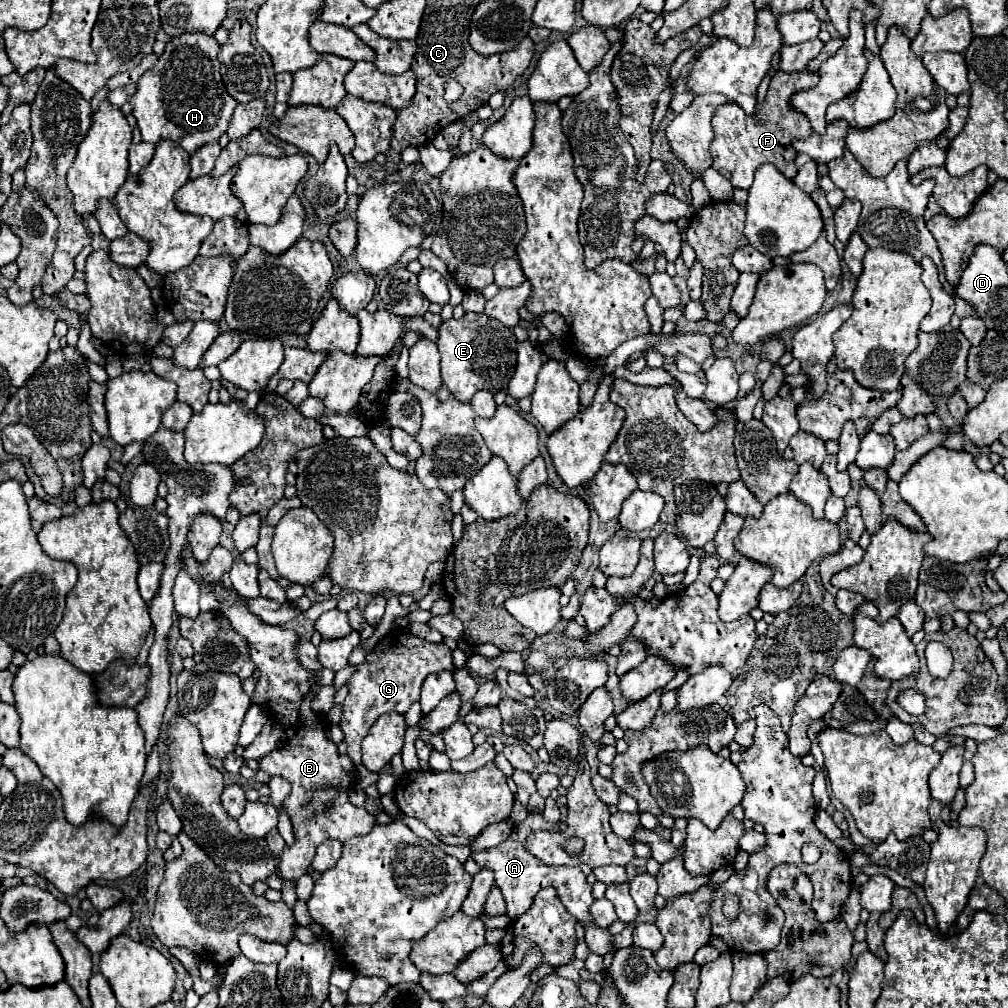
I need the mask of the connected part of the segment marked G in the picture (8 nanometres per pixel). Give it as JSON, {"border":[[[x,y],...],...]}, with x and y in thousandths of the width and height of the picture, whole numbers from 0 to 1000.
{"border":[[[403,625],[385,627],[365,649],[363,657],[355,661],[355,665],[345,675],[345,690],[341,694],[337,722],[341,726],[341,734],[345,736],[345,750],[351,760],[359,758],[357,736],[365,728],[367,720],[383,706],[403,706],[411,694],[415,694],[417,681],[421,673],[429,667],[448,665],[448,645],[438,637],[429,639],[421,633],[407,631]]]}

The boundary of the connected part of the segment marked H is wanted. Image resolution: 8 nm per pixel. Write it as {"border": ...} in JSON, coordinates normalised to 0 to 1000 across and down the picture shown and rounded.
{"border":[[[194,32],[181,34],[177,38],[171,38],[165,44],[161,56],[157,58],[157,63],[153,67],[149,67],[149,71],[143,71],[143,75],[135,83],[135,93],[129,95],[131,113],[137,121],[143,141],[155,143],[157,139],[165,137],[165,139],[177,141],[185,151],[190,153],[198,145],[202,145],[206,141],[214,141],[218,137],[218,133],[224,131],[226,119],[236,101],[222,87],[222,81],[218,75],[218,62],[214,58],[216,52],[218,52],[218,44],[214,42],[212,36],[194,34]]]}

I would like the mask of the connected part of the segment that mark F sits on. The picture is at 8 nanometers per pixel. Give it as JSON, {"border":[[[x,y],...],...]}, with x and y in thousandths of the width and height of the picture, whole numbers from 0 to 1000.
{"border":[[[804,69],[780,73],[770,71],[766,75],[766,81],[762,85],[762,93],[758,97],[758,103],[752,107],[748,115],[740,115],[730,103],[716,103],[710,107],[706,115],[706,127],[708,127],[708,139],[704,143],[706,153],[706,167],[714,173],[720,173],[726,185],[742,188],[748,179],[748,171],[754,163],[766,161],[780,177],[790,175],[790,149],[786,141],[796,135],[804,135],[806,125],[804,119],[798,117],[796,111],[788,109],[784,105],[784,97],[788,91],[798,87],[808,87],[812,83],[812,75]]]}

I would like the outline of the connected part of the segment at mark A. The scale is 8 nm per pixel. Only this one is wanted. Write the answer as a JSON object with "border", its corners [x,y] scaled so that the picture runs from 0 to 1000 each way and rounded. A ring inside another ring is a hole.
{"border":[[[528,806],[528,808],[524,808],[524,812],[520,815],[512,817],[508,821],[506,829],[496,839],[486,841],[486,843],[478,843],[478,845],[468,845],[468,851],[474,855],[474,859],[484,859],[490,863],[490,875],[498,883],[498,889],[502,893],[502,907],[508,913],[526,901],[534,883],[548,879],[554,885],[554,891],[560,897],[560,901],[567,909],[571,909],[575,915],[581,917],[581,935],[583,935],[585,944],[591,944],[595,948],[599,948],[601,944],[607,944],[607,929],[601,923],[589,919],[587,911],[583,907],[583,899],[587,897],[589,891],[587,891],[587,879],[583,877],[581,867],[573,859],[542,859],[540,855],[536,855],[532,849],[528,849],[524,845],[522,833],[526,827],[530,827],[534,823],[554,827],[554,825],[558,825],[558,815],[542,815],[536,806]]]}

